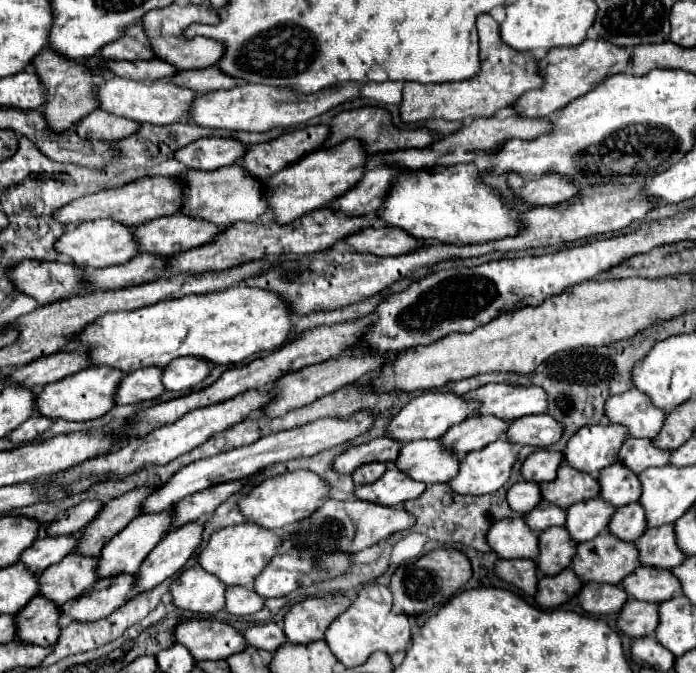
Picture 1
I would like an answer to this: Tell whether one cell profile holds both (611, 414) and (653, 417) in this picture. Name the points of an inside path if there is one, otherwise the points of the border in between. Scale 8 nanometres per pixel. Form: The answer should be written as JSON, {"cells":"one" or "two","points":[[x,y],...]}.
{"cells":"one","points":[[635,417],[644,417]]}

